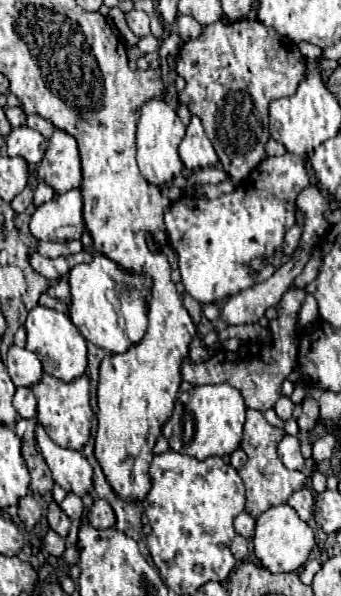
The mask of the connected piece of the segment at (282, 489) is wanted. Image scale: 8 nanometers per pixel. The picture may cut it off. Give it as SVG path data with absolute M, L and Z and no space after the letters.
M248 410L246 414L246 424L244 424L244 438L242 438L242 450L246 452L248 460L244 468L238 472L244 486L246 486L246 510L254 518L258 518L262 512L266 512L272 506L284 504L288 496L300 488L306 486L306 476L302 472L292 472L288 470L282 460L276 454L276 446L284 438L284 430L276 428L266 422L264 414L258 410Z

